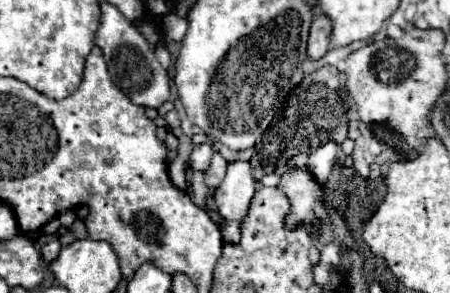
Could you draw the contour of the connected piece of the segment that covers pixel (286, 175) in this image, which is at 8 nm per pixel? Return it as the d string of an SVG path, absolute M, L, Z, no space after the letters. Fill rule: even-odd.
M279 167L277 173L281 175L281 189L291 201L291 213L287 215L287 225L305 225L311 229L311 223L317 221L323 225L329 215L323 203L319 203L323 197L323 189L319 183L315 183L313 175L309 171L299 169L287 169Z

